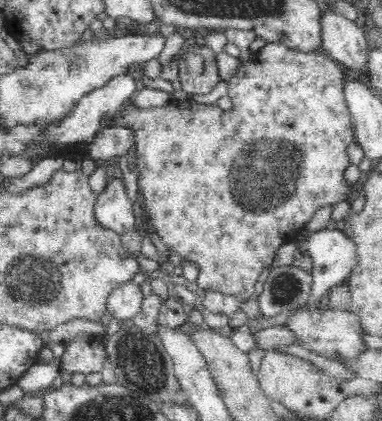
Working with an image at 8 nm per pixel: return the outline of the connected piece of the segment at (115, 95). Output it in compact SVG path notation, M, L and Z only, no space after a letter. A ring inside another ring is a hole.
M133 74L114 77L106 86L83 96L74 107L74 110L67 116L67 119L62 120L61 125L54 127L49 132L49 138L55 138L60 143L92 141L94 136L97 136L100 131L105 129L103 127L104 120L118 114L122 104L130 97L134 97L135 93L136 81L133 79Z

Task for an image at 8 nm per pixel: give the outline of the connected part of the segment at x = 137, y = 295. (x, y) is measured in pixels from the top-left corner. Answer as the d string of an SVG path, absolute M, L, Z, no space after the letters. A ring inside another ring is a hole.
M125 280L125 282L114 288L107 299L107 310L112 317L120 322L125 319L132 319L140 310L143 300L141 286L134 280Z

